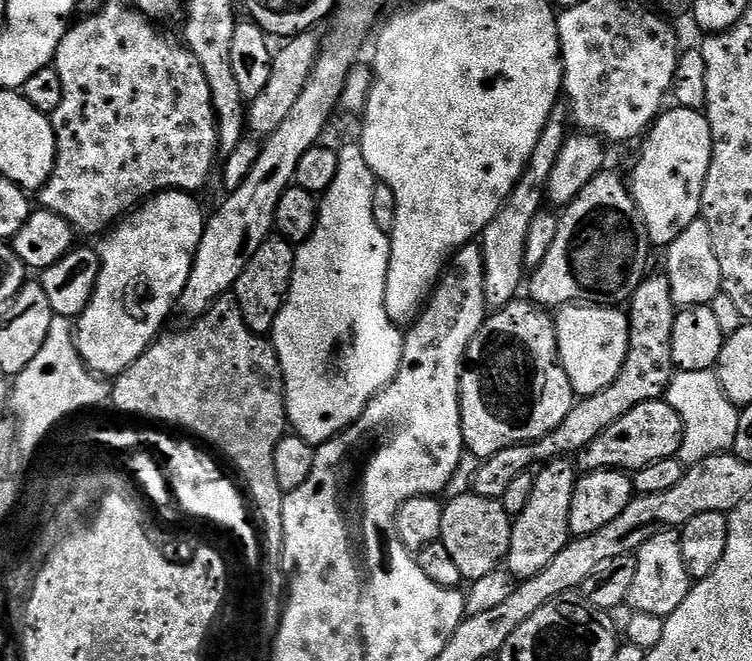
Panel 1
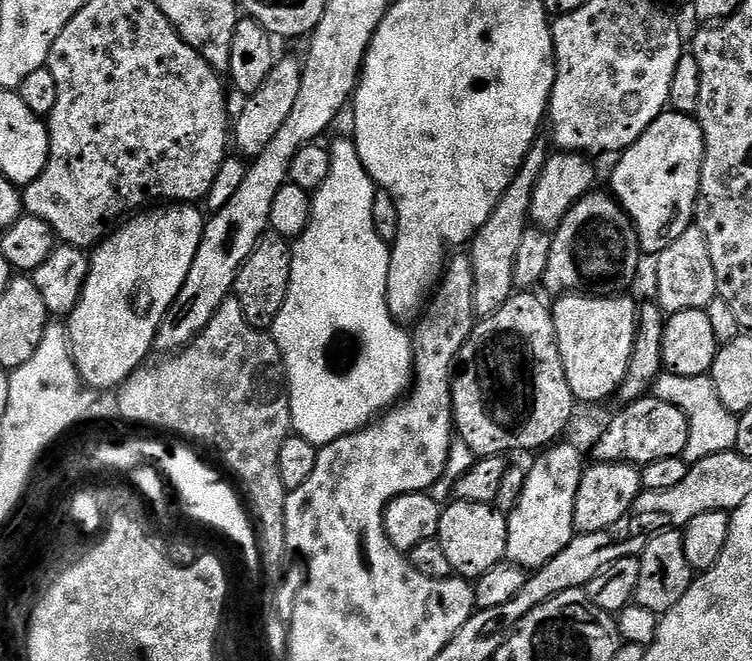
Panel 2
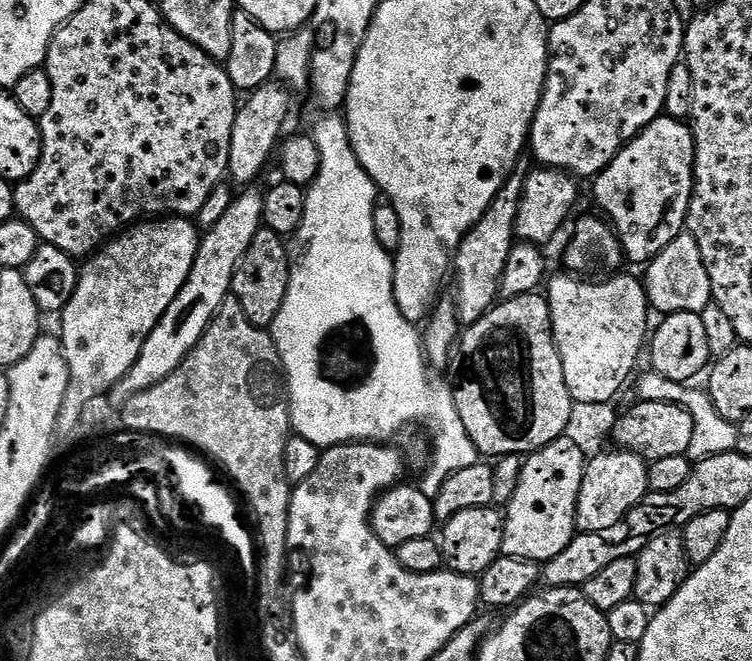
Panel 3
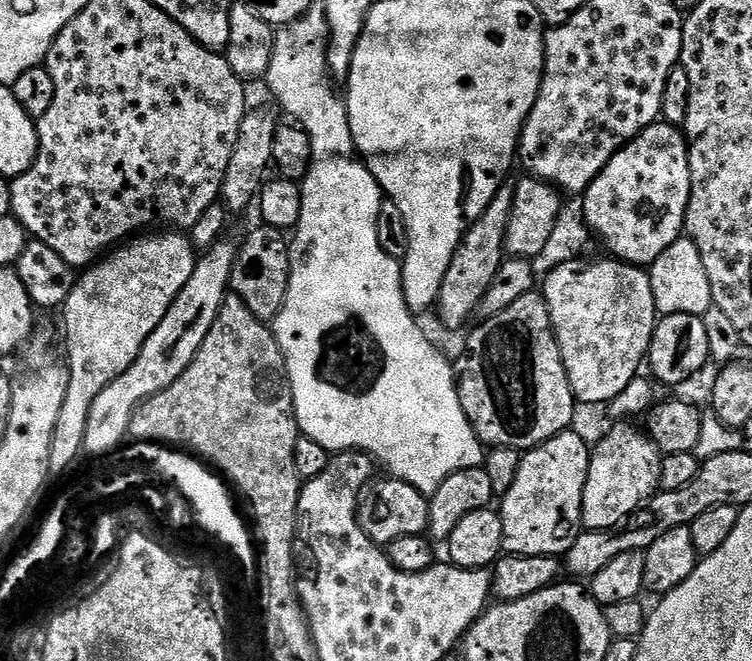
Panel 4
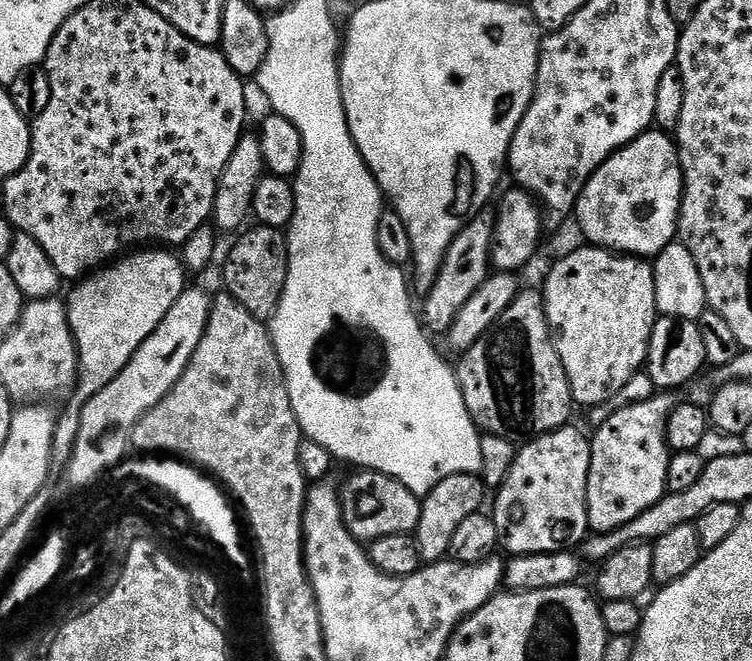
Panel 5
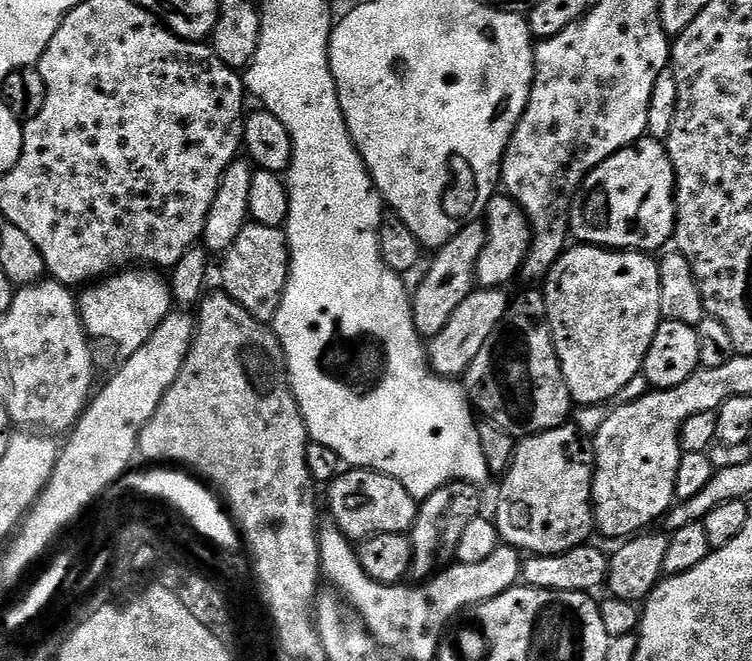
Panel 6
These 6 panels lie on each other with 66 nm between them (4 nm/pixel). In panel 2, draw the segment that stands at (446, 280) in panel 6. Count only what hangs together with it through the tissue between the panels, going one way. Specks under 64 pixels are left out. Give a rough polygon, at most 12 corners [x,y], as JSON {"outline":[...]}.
{"outline":[[549,141],[530,146],[494,214],[470,241],[474,312],[514,295]]}

